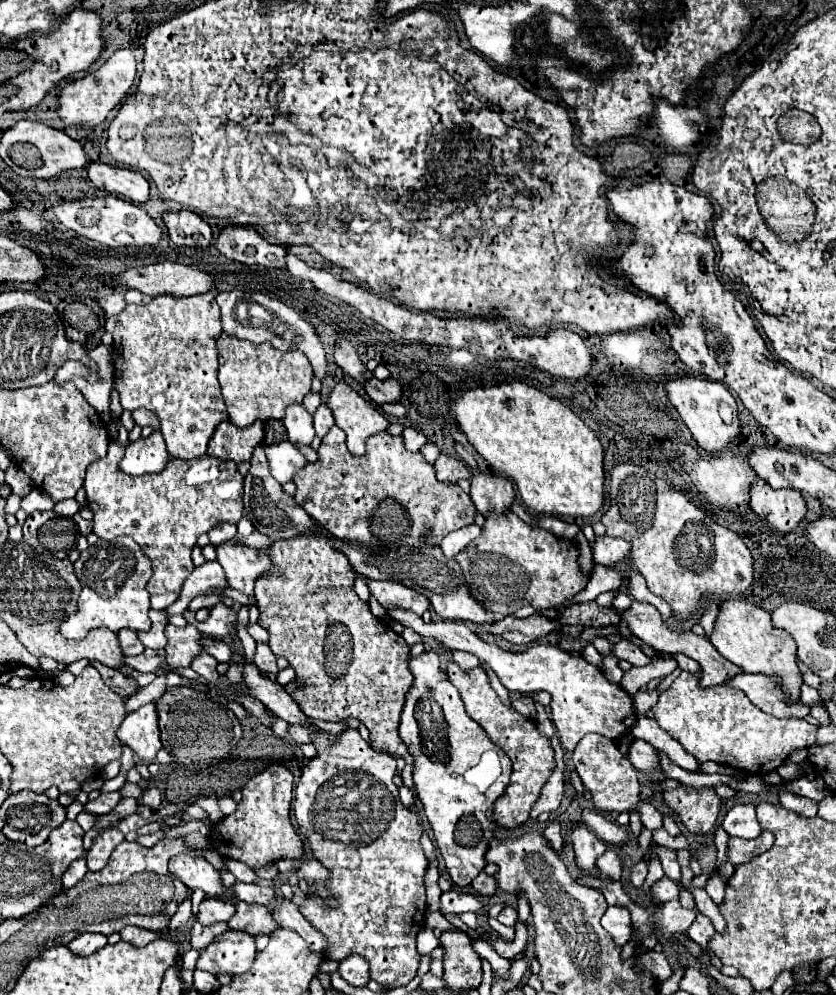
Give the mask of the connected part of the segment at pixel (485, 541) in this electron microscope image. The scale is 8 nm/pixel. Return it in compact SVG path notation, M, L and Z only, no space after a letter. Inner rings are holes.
M511 511L505 515L485 515L479 539L465 547L455 559L463 569L473 597L493 613L495 619L505 619L523 605L531 605L537 611L563 607L583 591L589 581L589 575L579 567L579 549L571 539L559 539L549 531L531 527ZM505 559L517 565L505 565Z

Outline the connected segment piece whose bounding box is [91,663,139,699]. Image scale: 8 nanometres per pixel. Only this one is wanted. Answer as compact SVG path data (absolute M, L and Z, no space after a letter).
M91 663L91 665L95 665L99 669L104 683L113 689L115 693L119 693L123 699L127 699L127 697L131 697L131 695L135 695L139 691L137 689L137 683L133 683L133 679L127 679L119 671L109 669L109 667L101 665L101 663Z

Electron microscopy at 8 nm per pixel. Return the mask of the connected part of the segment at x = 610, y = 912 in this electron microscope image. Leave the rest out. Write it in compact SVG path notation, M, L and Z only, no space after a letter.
M607 907L605 915L601 917L601 925L605 927L607 933L613 935L615 943L625 945L627 943L627 933L633 931L631 927L631 913L627 913L623 907Z

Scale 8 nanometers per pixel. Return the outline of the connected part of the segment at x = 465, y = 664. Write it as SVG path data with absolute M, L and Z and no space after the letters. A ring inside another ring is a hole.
M453 651L451 657L453 657L453 661L455 661L461 669L465 669L465 671L479 665L479 659L477 659L475 655L471 655L471 653L465 653L465 651Z

